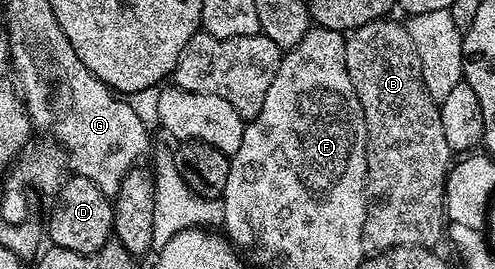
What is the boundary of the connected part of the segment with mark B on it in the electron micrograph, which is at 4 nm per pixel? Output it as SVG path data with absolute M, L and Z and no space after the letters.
M393 17L371 21L359 29L348 32L345 40L345 56L347 57L347 69L352 74L355 93L359 97L359 105L363 109L367 125L367 177L365 178L365 224L363 225L365 250L369 253L380 253L396 247L436 248L438 246L436 243L440 241L441 237L443 239L443 232L447 227L445 181L451 166L451 152L447 145L447 137L443 134L440 106L429 96L423 85L423 73L419 65L419 57L415 53L415 45L409 36L409 28L404 22L396 23Z

